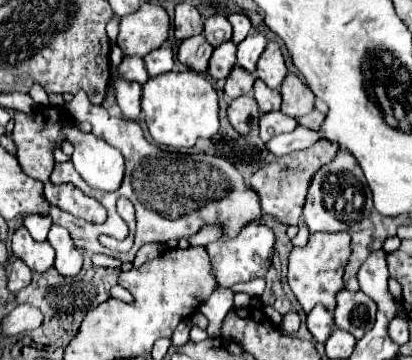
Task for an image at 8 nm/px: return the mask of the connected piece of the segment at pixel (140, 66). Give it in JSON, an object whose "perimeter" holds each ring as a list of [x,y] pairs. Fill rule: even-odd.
{"perimeter":[[[123,56],[123,62],[117,68],[119,76],[125,80],[137,80],[137,82],[145,82],[149,78],[143,58],[139,56]]]}

